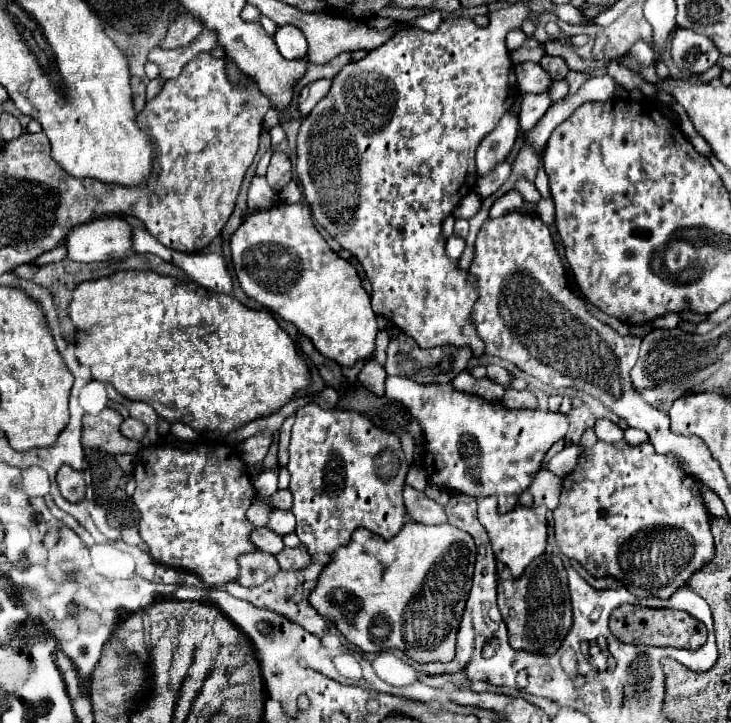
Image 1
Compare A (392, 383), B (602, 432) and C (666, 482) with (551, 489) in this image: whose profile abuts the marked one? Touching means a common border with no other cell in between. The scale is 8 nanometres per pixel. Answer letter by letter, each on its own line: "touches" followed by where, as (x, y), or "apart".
A: touches (533, 476)
B: apart
C: touches (559, 494)

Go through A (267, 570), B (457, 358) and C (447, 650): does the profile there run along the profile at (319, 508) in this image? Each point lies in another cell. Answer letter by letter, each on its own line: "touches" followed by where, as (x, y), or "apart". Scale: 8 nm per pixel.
A: apart
B: apart
C: touches (371, 532)

